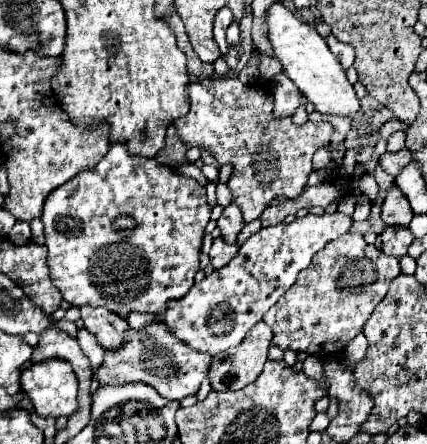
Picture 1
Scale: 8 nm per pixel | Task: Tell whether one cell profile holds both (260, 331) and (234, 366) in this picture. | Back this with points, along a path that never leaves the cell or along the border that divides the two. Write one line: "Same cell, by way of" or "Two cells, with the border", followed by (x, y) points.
Same cell, by way of (250, 350)

